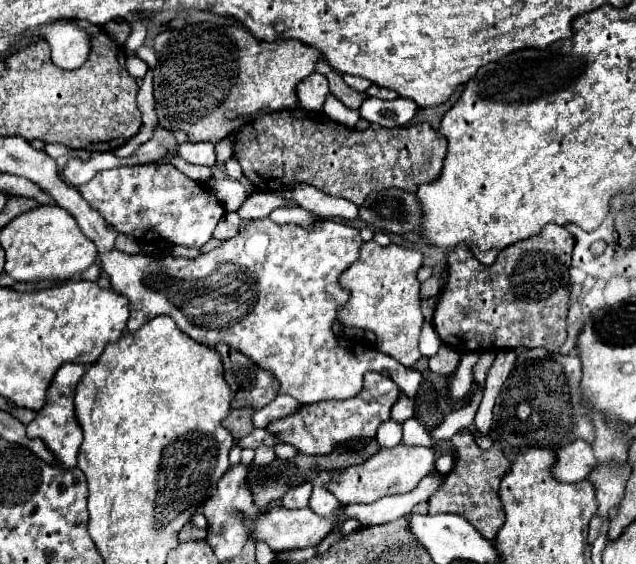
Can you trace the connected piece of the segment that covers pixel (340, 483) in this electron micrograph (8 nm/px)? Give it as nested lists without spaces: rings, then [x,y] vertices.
[[[396,444],[394,448],[382,448],[370,460],[358,466],[350,466],[334,476],[334,480],[326,486],[342,504],[370,504],[382,496],[404,494],[410,492],[424,476],[434,472],[436,450],[426,446],[408,446]]]

